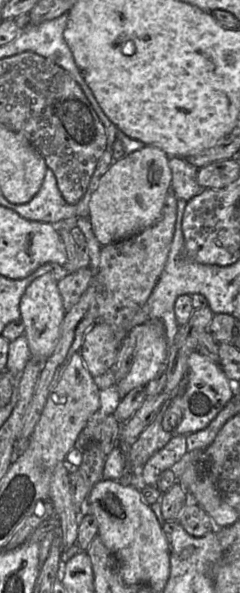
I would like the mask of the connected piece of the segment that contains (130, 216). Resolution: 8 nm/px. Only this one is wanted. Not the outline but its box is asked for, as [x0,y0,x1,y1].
[89,146,171,244]

